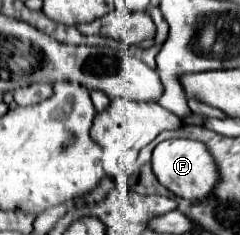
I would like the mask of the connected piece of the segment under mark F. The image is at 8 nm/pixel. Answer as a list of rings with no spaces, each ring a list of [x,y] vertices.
[[[168,139],[158,143],[154,147],[152,163],[154,163],[154,175],[158,177],[158,181],[174,195],[188,201],[204,201],[214,191],[214,185],[220,179],[218,165],[214,165],[214,159],[210,157],[210,151],[206,149],[206,145],[192,139]]]

